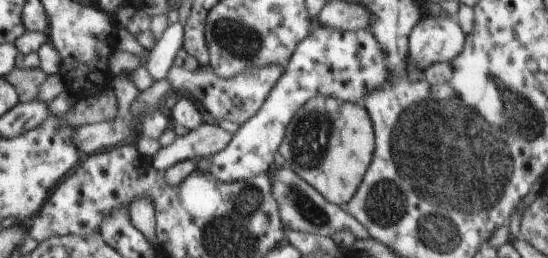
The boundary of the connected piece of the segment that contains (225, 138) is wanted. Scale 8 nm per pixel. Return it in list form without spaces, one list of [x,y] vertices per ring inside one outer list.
[[[202,124],[184,136],[176,136],[172,144],[160,148],[154,156],[145,157],[161,174],[184,160],[198,160],[214,156],[228,147],[232,134],[218,124]]]

